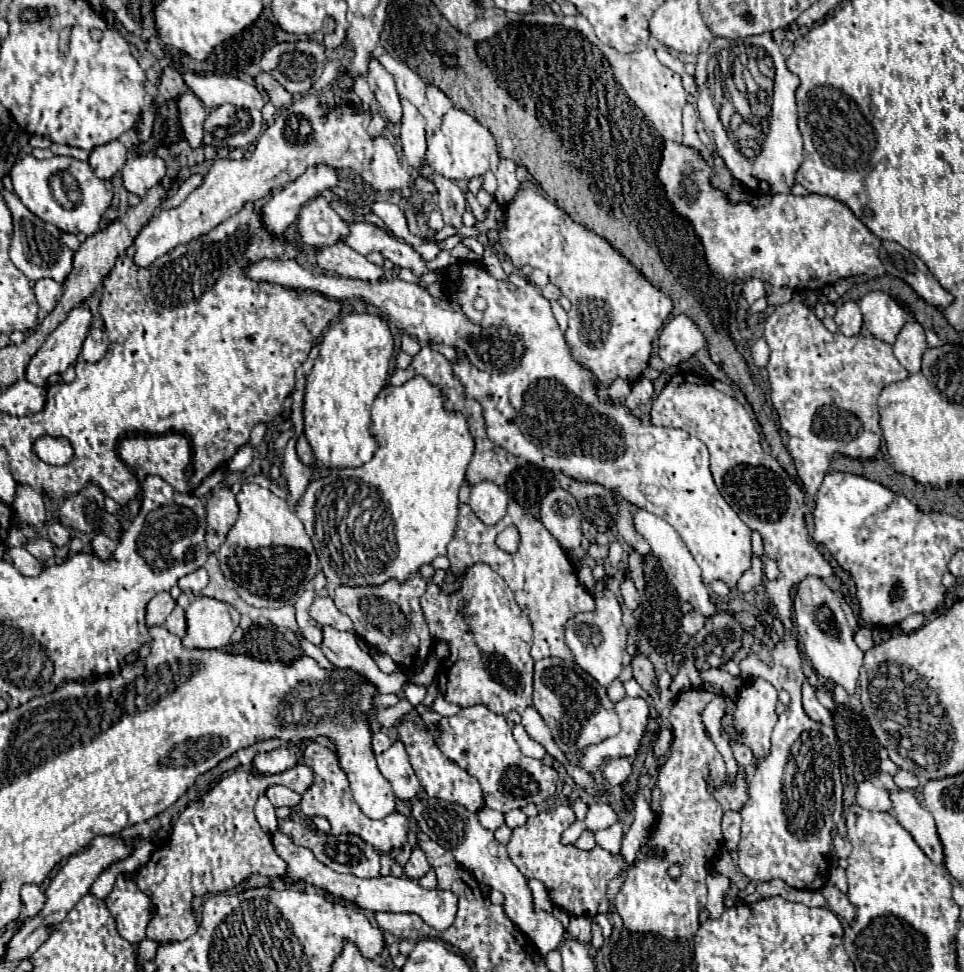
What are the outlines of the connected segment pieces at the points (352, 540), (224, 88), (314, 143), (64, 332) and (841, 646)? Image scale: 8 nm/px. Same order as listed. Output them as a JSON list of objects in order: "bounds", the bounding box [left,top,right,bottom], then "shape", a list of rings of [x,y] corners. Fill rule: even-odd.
[{"bounds":[292,376,474,586],"shape":[[[414,376],[398,388],[382,388],[372,404],[370,430],[378,444],[370,462],[360,468],[332,470],[328,476],[312,480],[300,500],[292,504],[312,538],[320,568],[332,586],[378,586],[386,580],[406,582],[410,574],[420,570],[420,566],[430,564],[440,554],[446,554],[446,546],[454,538],[456,530],[458,490],[474,452],[474,440],[468,432],[466,418],[458,412],[446,412],[440,390],[426,378]]]},{"bounds":[184,74,266,108],"shape":[[[184,74],[186,86],[202,100],[206,108],[218,108],[228,102],[240,108],[262,108],[266,102],[254,84],[248,84],[232,76],[204,76],[204,74]]]},{"bounds":[134,94,412,268],"shape":[[[314,94],[296,100],[290,108],[280,112],[270,128],[266,128],[250,160],[214,160],[204,176],[202,186],[190,192],[180,206],[168,210],[160,208],[156,212],[156,216],[142,228],[142,232],[134,240],[134,264],[140,268],[148,268],[158,256],[174,250],[180,244],[188,244],[198,236],[204,236],[220,222],[238,214],[246,202],[260,202],[274,188],[282,188],[294,182],[310,166],[324,164],[330,168],[354,168],[372,188],[390,188],[392,192],[408,200],[412,196],[410,174],[400,166],[396,150],[386,138],[368,136],[368,122],[370,116],[358,112],[354,106],[328,110],[318,104],[318,98]],[[302,118],[312,128],[306,140],[300,138],[296,128],[296,122],[300,122]]]},{"bounds":[26,306,94,386],"shape":[[[86,306],[72,308],[66,320],[46,338],[42,348],[30,360],[26,380],[36,386],[46,386],[52,374],[62,374],[70,364],[74,364],[92,320],[94,316]]]},{"bounds":[794,576,864,694],"shape":[[[806,576],[806,580],[802,580],[796,588],[794,620],[796,620],[798,638],[802,640],[804,652],[810,658],[810,662],[814,664],[816,672],[820,676],[844,686],[844,690],[848,694],[854,694],[858,672],[860,672],[860,666],[864,660],[864,652],[854,642],[854,632],[848,626],[846,614],[840,604],[840,596],[830,586],[826,586],[826,582],[822,578]]]}]

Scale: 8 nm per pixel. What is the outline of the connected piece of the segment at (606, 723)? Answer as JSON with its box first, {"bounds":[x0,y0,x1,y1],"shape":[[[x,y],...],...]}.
{"bounds":[534,658,620,758],"shape":[[[542,658],[534,670],[534,710],[542,716],[552,732],[558,748],[572,758],[576,752],[590,744],[598,744],[608,736],[620,732],[614,704],[610,702],[606,688],[600,686],[590,674],[586,674],[576,662],[560,658]]]}

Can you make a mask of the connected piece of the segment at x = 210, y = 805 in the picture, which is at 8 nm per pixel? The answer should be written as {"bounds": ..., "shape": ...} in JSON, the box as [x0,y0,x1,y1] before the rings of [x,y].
{"bounds":[134,762,314,942],"shape":[[[298,762],[280,774],[254,774],[246,770],[234,770],[224,776],[212,790],[202,798],[188,804],[180,814],[174,830],[158,850],[152,852],[152,858],[142,866],[134,882],[140,892],[152,898],[156,904],[156,916],[148,924],[148,938],[156,942],[186,940],[198,930],[198,924],[192,914],[192,898],[218,894],[232,890],[244,882],[250,874],[260,874],[266,878],[278,878],[286,874],[286,862],[276,854],[272,846],[272,836],[264,832],[254,815],[254,806],[258,796],[268,790],[268,786],[282,784],[298,794],[302,794],[314,780],[308,764]]]}

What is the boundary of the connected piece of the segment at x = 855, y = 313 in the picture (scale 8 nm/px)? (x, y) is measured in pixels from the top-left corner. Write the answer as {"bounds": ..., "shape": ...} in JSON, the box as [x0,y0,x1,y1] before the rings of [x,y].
{"bounds":[834,300,862,336],"shape":[[[848,300],[842,306],[838,306],[838,312],[836,312],[834,320],[838,324],[838,330],[844,336],[854,336],[862,328],[862,312],[860,312],[860,308],[854,300]]]}

